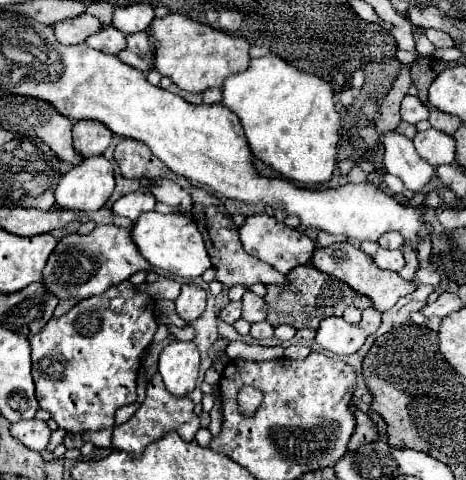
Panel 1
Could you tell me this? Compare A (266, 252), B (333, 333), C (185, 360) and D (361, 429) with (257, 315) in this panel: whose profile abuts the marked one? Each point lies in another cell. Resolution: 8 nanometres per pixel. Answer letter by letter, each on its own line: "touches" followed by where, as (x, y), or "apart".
A: apart
B: apart
C: apart
D: apart

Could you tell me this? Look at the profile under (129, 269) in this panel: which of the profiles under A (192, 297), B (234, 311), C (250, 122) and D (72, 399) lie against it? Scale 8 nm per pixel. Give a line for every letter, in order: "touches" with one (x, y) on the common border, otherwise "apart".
A: apart
B: apart
C: apart
D: touches (104, 292)

